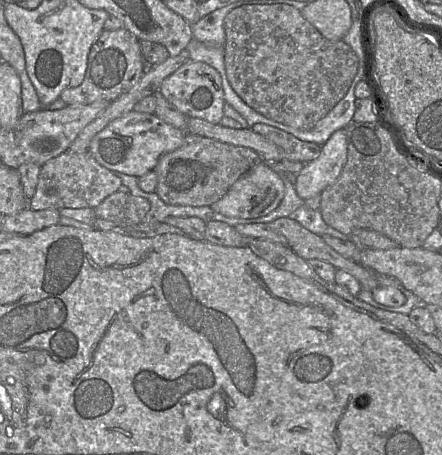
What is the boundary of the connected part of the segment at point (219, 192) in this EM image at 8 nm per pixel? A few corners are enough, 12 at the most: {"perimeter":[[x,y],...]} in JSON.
{"perimeter":[[186,134],[154,167],[169,205],[210,206],[261,161]]}

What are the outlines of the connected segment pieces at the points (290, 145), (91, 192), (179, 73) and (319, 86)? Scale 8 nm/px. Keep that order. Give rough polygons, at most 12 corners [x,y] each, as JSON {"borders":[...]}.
{"borders":[[[266,124],[251,129],[274,143],[285,160],[308,163],[321,146]],[[89,153],[41,166],[28,208],[95,208],[122,186]],[[189,60],[165,78],[160,94],[188,118],[219,124],[219,73]],[[281,3],[224,19],[224,66],[254,111],[309,131],[358,57]]]}

